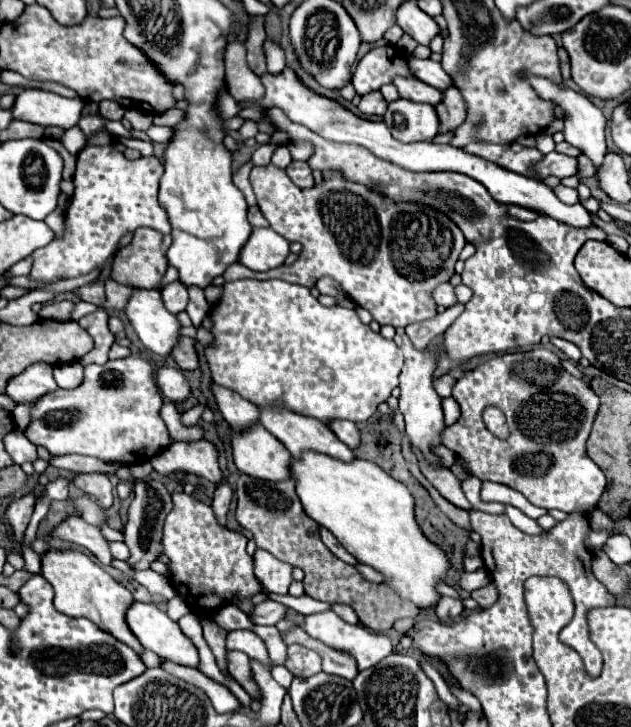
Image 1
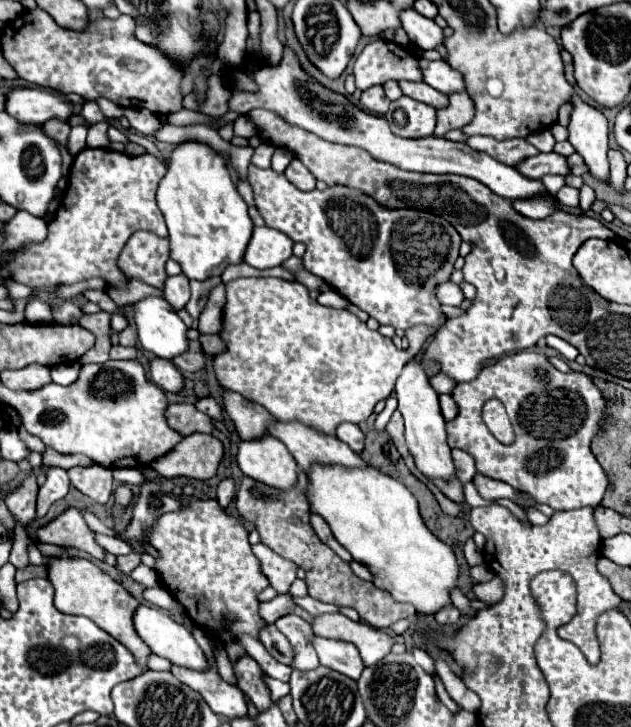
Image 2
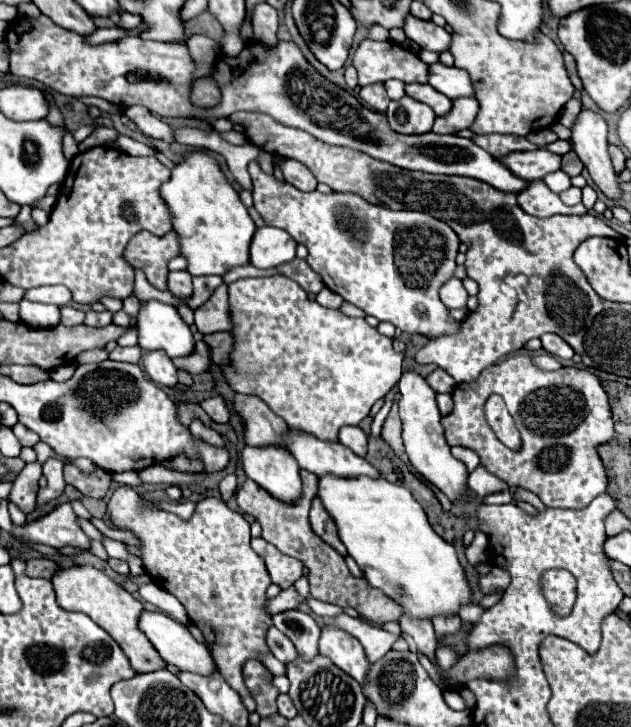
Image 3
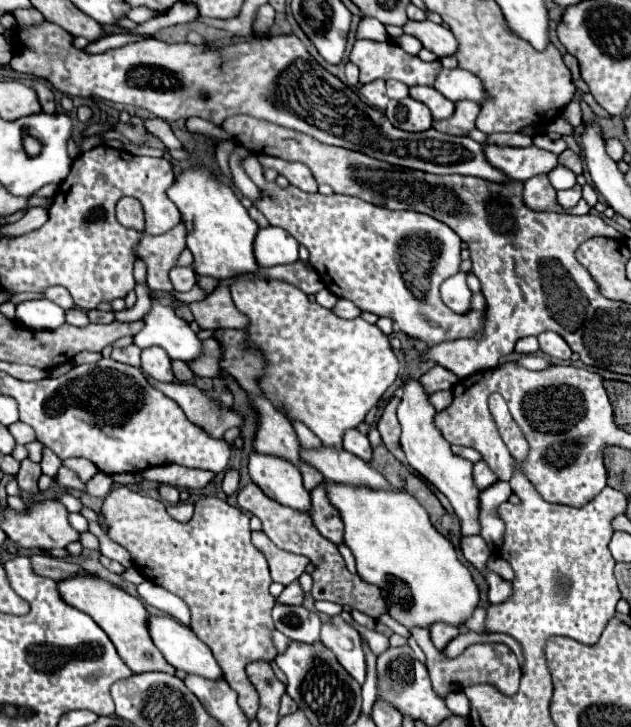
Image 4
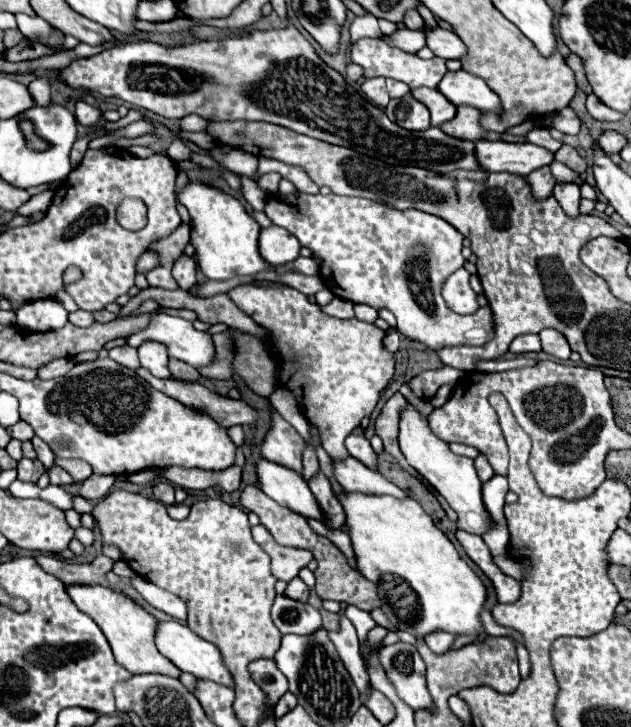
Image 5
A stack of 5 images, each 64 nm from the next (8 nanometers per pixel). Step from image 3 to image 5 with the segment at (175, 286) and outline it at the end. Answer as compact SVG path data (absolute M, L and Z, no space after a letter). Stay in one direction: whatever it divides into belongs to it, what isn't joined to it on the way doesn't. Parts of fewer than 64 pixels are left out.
M180 256L172 268L172 276L178 282L180 290L190 290L196 284L196 262L194 262L194 258Z

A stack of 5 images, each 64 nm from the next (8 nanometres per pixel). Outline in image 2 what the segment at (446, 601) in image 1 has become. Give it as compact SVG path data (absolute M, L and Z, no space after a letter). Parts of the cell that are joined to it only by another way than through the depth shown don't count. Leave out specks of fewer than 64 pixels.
M450 604L448 608L440 608L440 612L436 612L434 616L436 616L438 624L456 624L458 618L462 616L462 612L454 604Z

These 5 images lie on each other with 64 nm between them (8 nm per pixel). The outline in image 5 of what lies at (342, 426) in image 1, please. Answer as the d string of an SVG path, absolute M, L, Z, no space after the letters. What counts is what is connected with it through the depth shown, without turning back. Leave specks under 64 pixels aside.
M350 434L348 438L346 438L346 448L348 448L348 452L356 458L356 460L360 460L362 464L366 464L368 468L376 468L376 452L372 450L372 446L370 446L370 442L362 436L362 434Z

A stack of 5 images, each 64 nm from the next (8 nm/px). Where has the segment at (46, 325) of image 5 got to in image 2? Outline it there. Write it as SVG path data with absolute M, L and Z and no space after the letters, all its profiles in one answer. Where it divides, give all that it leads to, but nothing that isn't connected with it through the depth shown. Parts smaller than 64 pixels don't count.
M40 300L28 302L28 306L26 306L26 318L28 318L30 324L48 324L48 322L52 322L50 306L46 302L40 302Z

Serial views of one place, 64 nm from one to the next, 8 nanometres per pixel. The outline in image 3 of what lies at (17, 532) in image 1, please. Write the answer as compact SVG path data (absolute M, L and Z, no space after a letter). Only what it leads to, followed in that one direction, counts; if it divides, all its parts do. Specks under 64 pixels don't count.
M38 462L26 464L26 468L14 480L8 502L14 502L24 514L34 512L36 494L38 494L38 478L40 476L42 476L42 464L38 464Z

